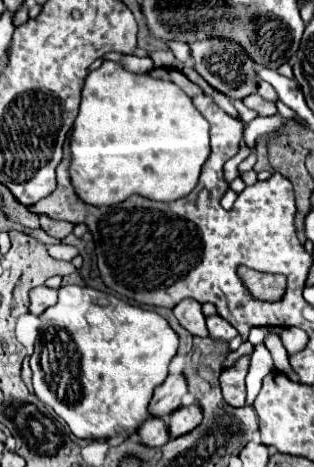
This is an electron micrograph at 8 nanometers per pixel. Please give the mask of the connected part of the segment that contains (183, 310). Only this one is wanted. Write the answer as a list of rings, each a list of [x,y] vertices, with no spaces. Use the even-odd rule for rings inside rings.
[[[182,300],[180,304],[174,306],[174,316],[180,322],[182,328],[186,328],[192,336],[206,336],[206,318],[202,314],[202,306],[196,300]]]

